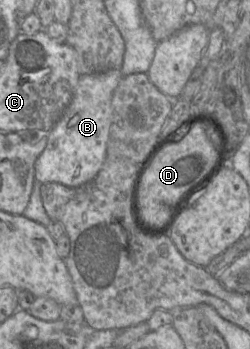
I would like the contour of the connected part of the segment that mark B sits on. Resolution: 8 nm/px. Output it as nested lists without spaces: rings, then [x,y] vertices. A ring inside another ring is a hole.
[[[121,69],[80,77],[69,106],[47,134],[46,147],[35,161],[35,181],[80,187],[96,177],[107,158],[113,118],[112,97],[122,78]]]

